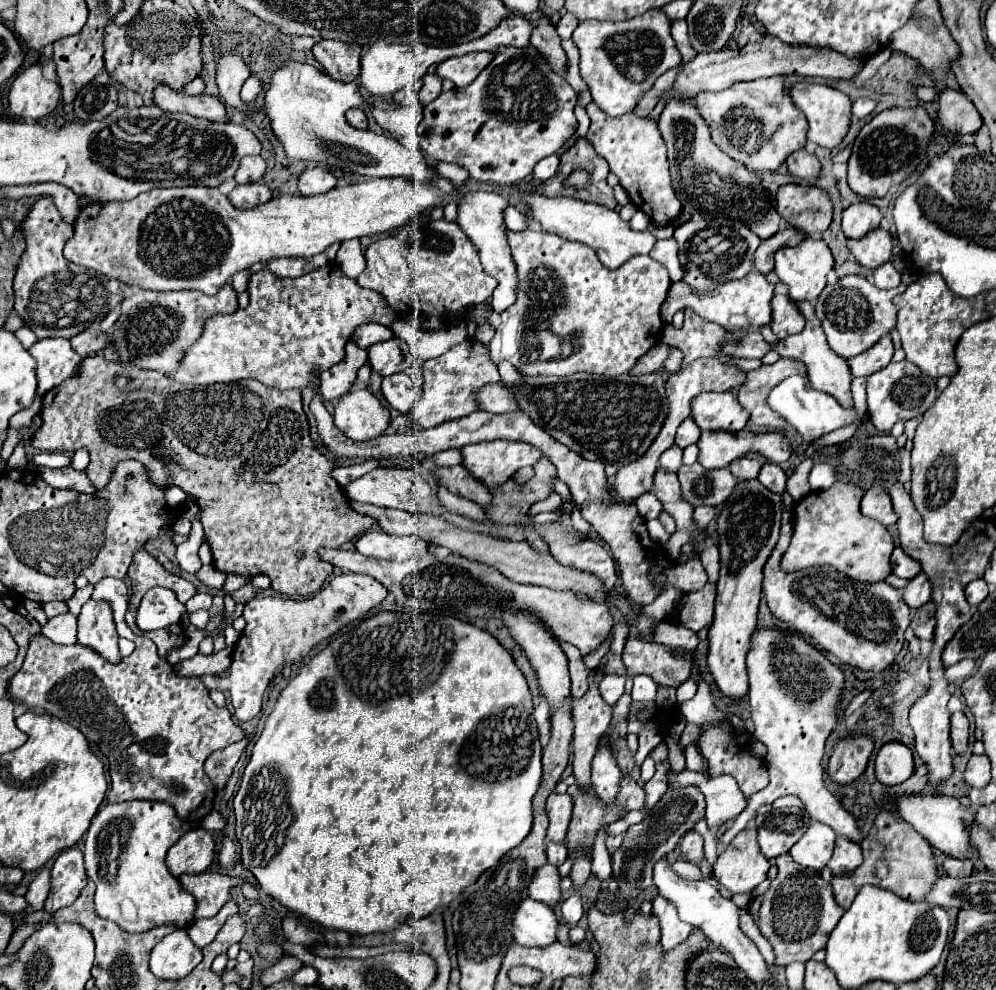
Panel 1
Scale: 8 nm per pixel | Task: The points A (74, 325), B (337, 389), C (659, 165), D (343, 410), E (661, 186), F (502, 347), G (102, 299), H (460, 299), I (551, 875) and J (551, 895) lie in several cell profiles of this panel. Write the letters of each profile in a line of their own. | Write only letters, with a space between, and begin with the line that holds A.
A G
B
C E
D
F
H
I J

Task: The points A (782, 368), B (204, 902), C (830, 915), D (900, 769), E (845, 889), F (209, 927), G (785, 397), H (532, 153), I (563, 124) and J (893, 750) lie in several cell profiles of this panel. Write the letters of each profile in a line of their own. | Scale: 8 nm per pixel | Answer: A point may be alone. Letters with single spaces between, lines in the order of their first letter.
A
B
C
D J
E
F
G
H I

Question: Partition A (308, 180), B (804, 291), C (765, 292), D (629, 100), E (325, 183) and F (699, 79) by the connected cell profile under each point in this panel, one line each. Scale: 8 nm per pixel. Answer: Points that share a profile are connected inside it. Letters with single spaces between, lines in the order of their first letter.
A E
B
C
D
F

